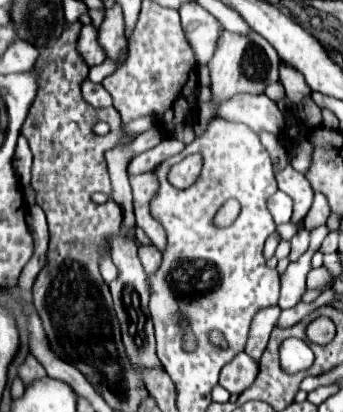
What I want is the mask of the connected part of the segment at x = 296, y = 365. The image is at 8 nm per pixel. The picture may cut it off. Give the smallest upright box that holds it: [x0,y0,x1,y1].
[280,338,314,374]

